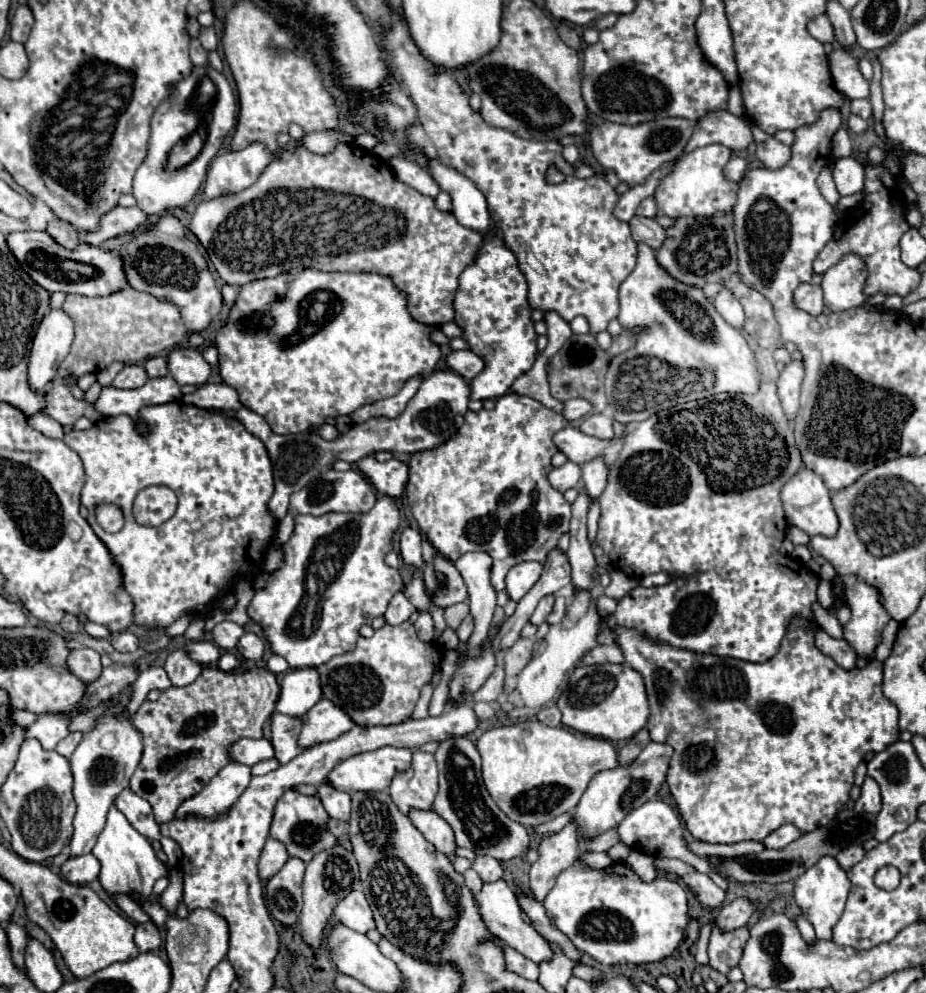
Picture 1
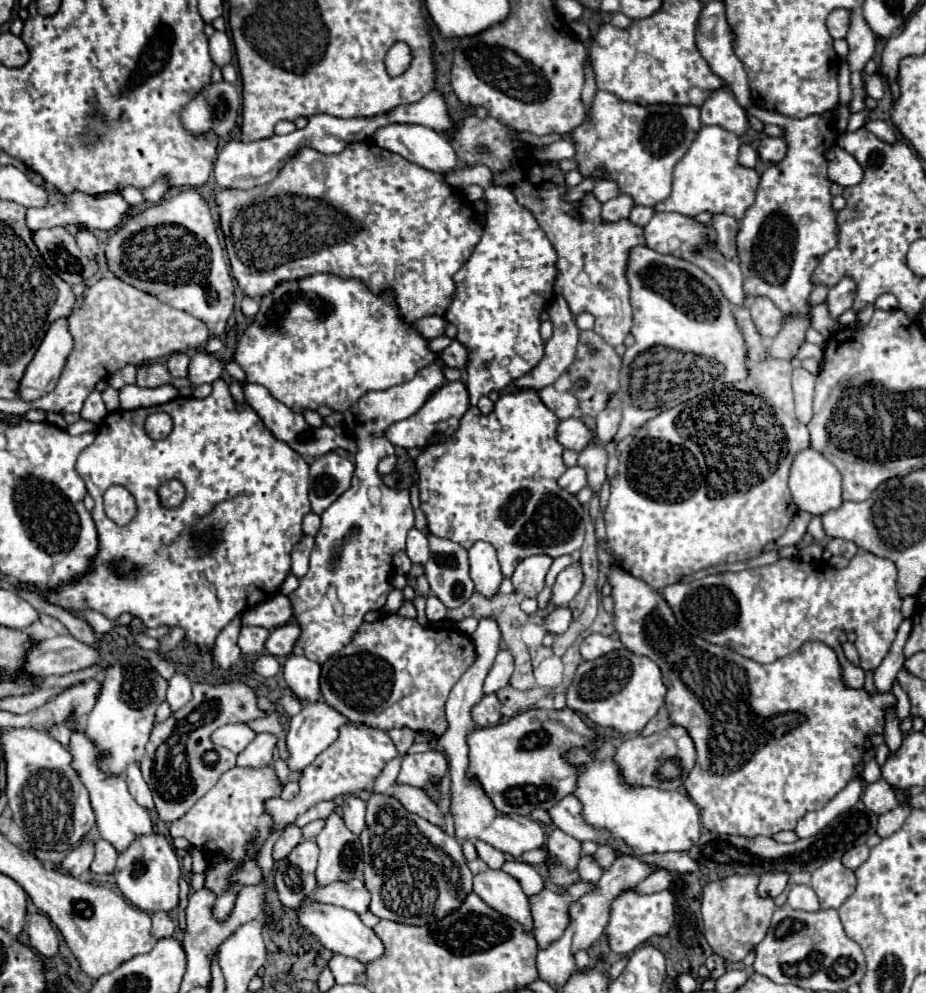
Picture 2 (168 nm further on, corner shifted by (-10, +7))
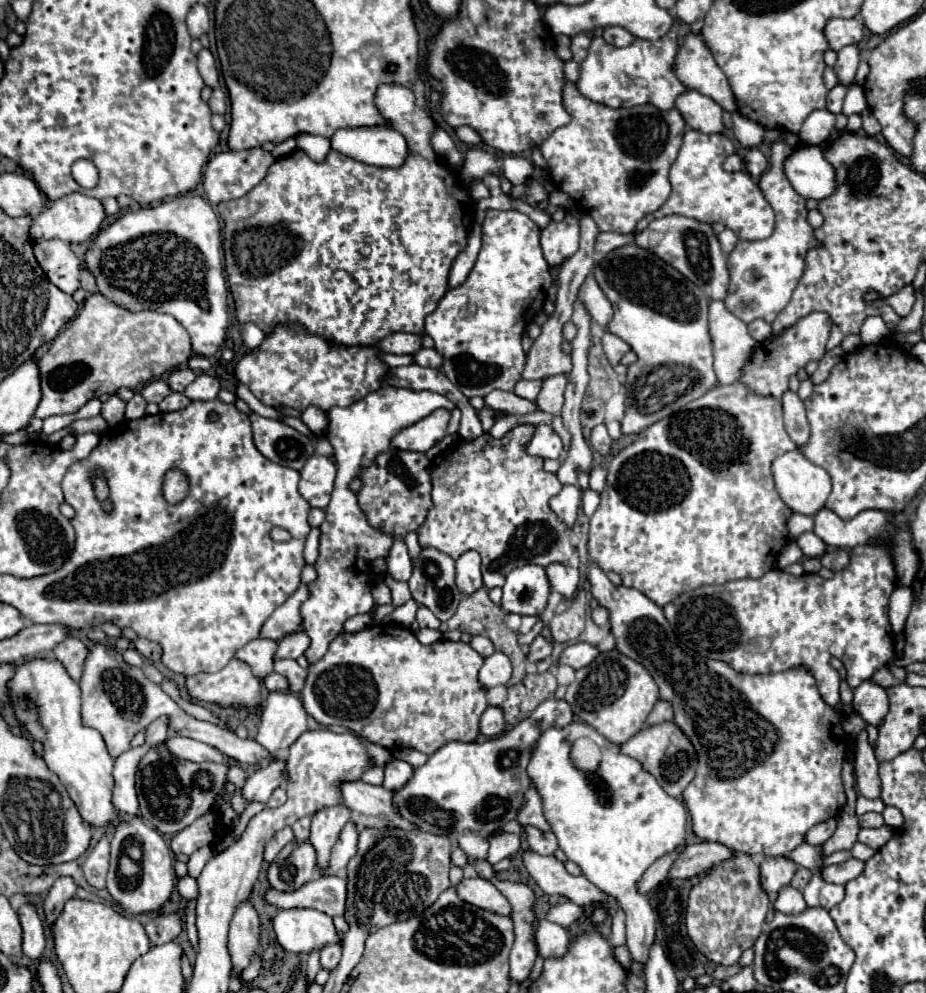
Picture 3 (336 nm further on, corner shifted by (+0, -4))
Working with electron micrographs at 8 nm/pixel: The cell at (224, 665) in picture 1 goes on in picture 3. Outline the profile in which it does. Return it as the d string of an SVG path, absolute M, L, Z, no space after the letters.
M276 672L268 674L268 676L262 680L262 684L264 684L266 690L270 690L270 692L276 692L276 690L288 690L288 682L284 680L284 676L280 676L280 674L276 674Z

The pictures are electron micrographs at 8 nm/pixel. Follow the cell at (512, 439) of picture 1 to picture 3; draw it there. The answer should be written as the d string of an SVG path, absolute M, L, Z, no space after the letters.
M520 424L502 438L494 438L490 432L484 432L474 440L456 438L448 456L440 464L430 466L432 508L426 514L424 524L418 528L418 542L422 548L436 548L454 560L466 550L476 550L482 556L486 588L504 586L506 576L518 566L538 564L546 568L554 562L568 564L568 558L574 552L574 546L570 544L572 528L564 524L548 506L548 500L560 492L562 484L556 474L544 470L544 460L540 456L530 456L526 452L534 430L534 424Z

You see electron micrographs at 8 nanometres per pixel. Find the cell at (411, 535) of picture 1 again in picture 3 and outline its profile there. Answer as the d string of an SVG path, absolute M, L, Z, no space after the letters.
M400 538L394 540L394 546L390 548L390 554L388 554L386 562L388 562L388 574L394 580L408 580L410 578L410 574L412 574L412 562L410 562L406 544Z

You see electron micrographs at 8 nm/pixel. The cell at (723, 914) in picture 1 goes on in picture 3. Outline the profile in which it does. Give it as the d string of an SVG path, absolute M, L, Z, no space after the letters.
M782 856L778 858L764 858L760 862L760 882L766 894L780 892L794 876L796 864L792 860L786 860Z

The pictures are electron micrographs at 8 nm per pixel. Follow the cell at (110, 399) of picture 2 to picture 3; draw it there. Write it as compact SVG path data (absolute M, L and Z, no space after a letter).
M110 396L110 400L102 404L102 416L106 418L108 426L124 420L124 408L126 408L126 402L120 400L118 396Z

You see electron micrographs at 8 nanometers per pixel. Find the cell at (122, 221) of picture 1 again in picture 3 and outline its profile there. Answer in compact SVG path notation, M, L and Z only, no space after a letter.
M72 192L60 200L54 200L42 214L38 214L34 218L34 222L30 226L30 236L34 240L58 238L64 242L84 242L84 240L92 238L94 234L98 234L104 218L106 218L106 212L104 212L104 206L100 204L100 200L80 194L80 192Z

